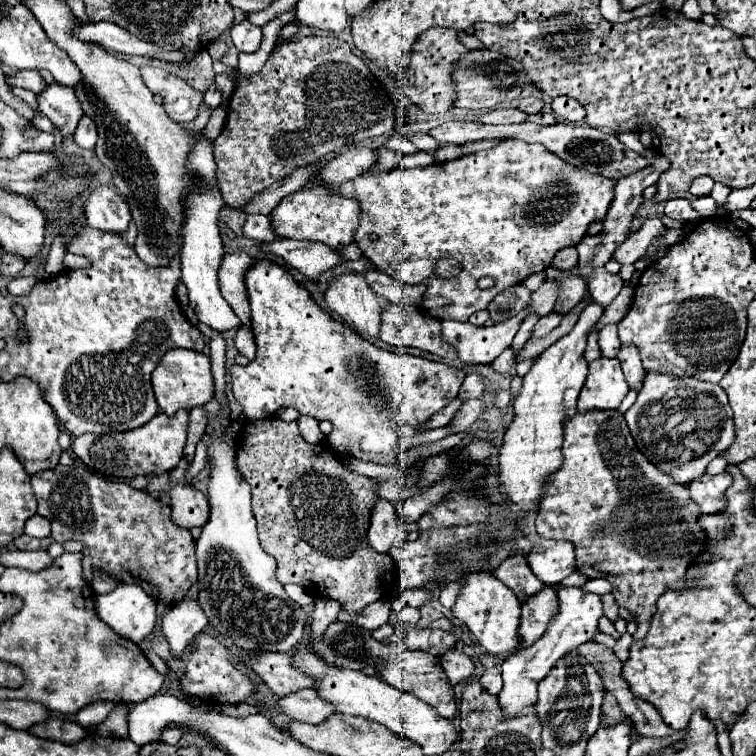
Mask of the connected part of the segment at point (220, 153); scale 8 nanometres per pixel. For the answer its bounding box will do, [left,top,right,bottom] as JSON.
[214,37,396,209]

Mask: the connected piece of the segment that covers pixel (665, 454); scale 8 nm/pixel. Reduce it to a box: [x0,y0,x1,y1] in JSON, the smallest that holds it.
[624,373,734,483]

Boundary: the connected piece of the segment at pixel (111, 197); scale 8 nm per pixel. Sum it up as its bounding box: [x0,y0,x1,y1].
[86,187,132,233]

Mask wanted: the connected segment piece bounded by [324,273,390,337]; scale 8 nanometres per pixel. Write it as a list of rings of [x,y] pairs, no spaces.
[[[358,273],[336,277],[324,299],[330,311],[340,315],[346,325],[370,337],[378,337],[380,315],[390,305],[388,299],[370,291],[368,283],[364,283],[364,277]]]

